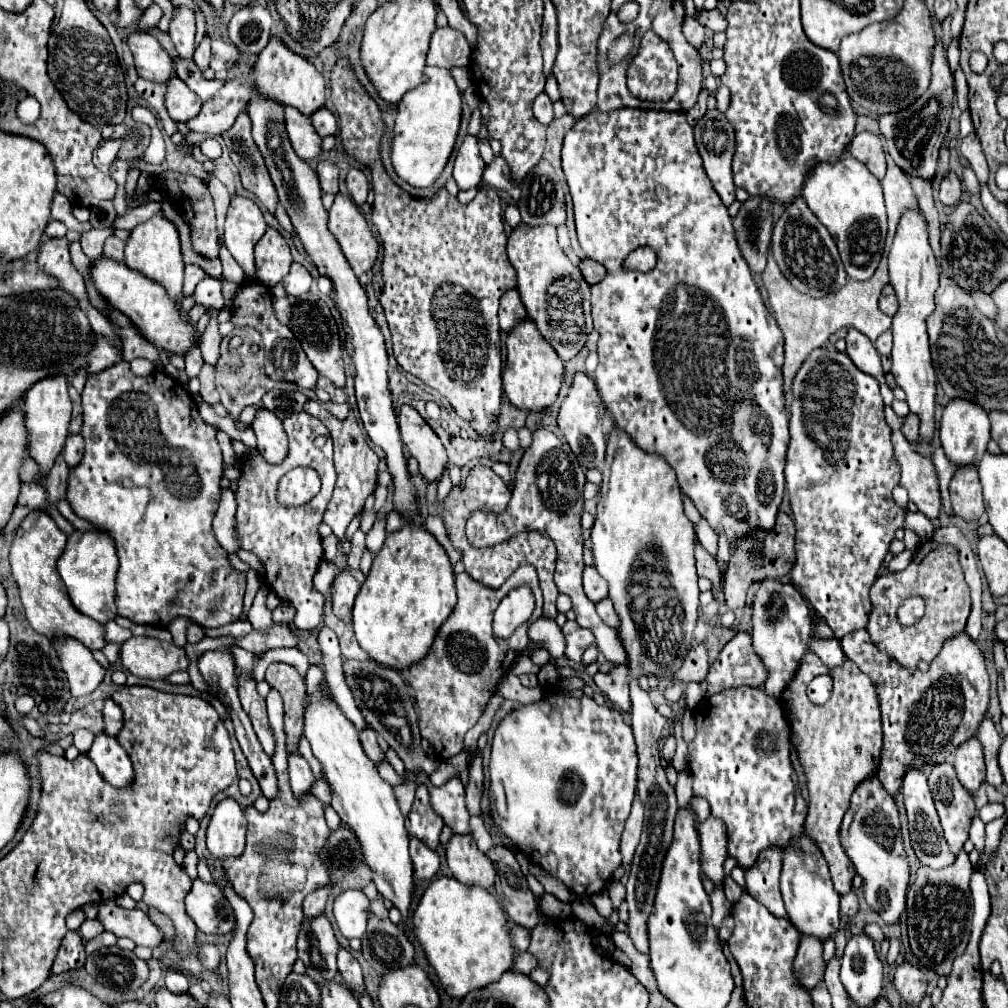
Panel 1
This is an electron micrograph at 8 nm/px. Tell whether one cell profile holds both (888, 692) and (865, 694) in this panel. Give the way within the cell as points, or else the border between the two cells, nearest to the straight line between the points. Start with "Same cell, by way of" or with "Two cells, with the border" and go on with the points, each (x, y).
Two cells, with the border (848, 659), (851, 659), (852, 663), (855, 663), (856, 667), (860, 668), (860, 671), (868, 674), (871, 677), (872, 683), (875, 683), (884, 733)

